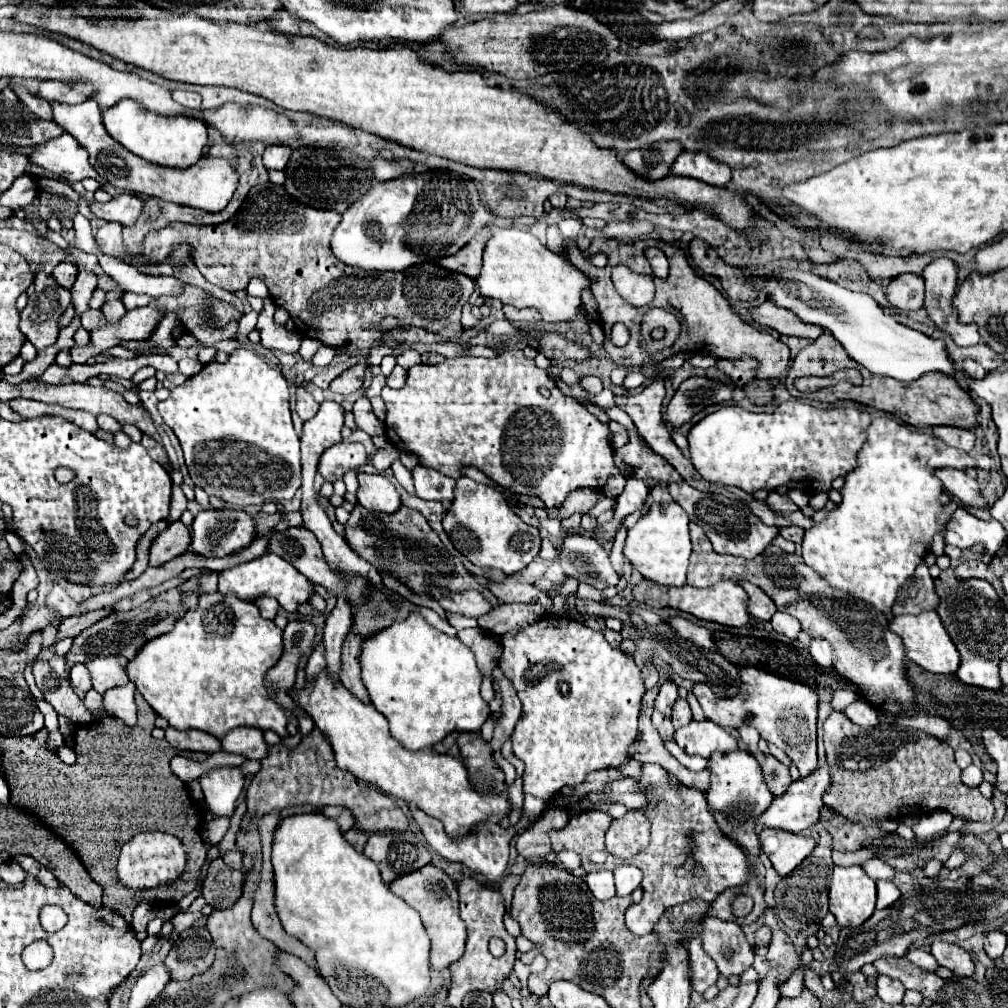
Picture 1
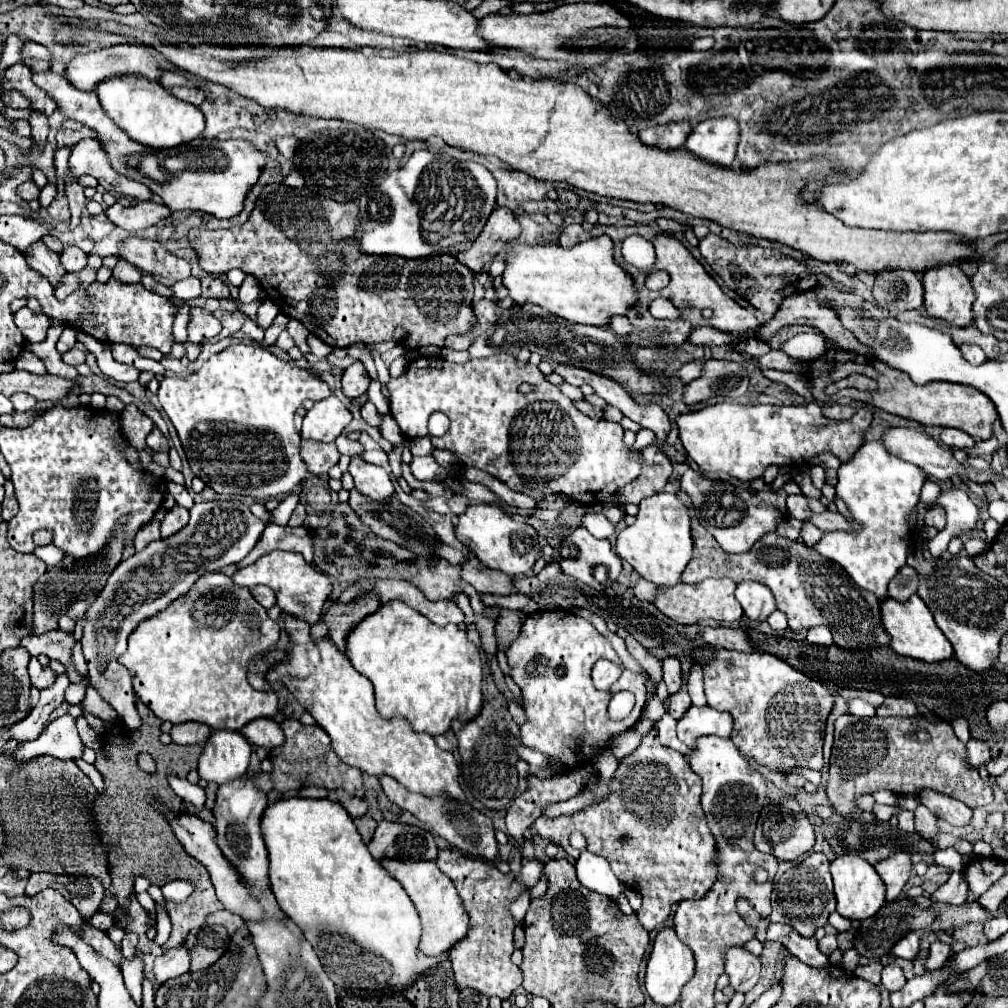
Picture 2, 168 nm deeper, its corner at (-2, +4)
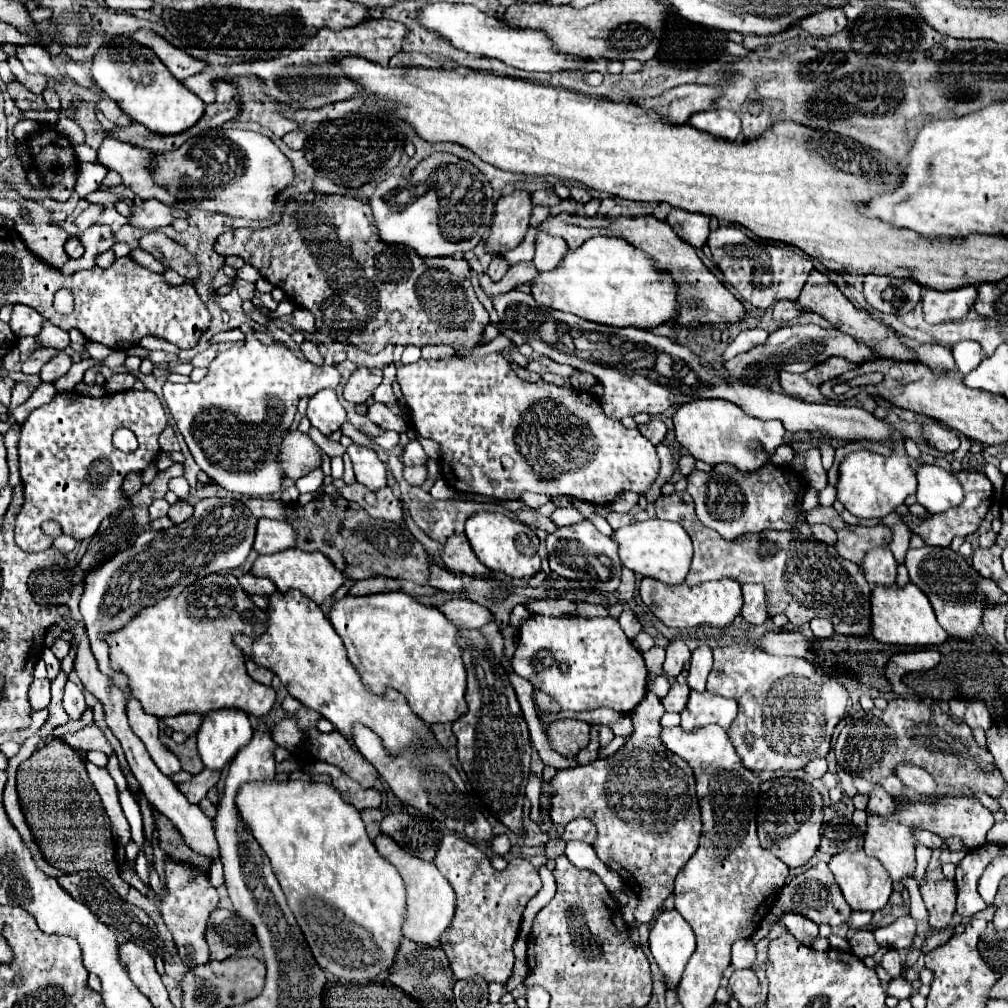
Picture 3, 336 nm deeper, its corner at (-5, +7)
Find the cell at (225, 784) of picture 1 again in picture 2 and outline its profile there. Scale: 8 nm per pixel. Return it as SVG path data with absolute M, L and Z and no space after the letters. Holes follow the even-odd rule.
M213 730L199 758L199 776L207 782L227 784L247 772L251 744L239 732Z

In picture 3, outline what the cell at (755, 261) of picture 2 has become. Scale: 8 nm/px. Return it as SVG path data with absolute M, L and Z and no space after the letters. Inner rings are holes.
M718 227L708 237L708 247L720 271L724 273L726 281L736 287L736 291L754 307L768 309L782 299L796 301L810 271L814 269L812 261L798 253L796 247L782 245L782 243L764 243L754 241L738 227ZM760 263L760 265L758 265Z

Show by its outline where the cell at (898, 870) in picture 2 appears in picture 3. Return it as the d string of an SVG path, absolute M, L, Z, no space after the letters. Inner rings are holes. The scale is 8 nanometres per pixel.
M946 795L940 797L936 803L898 803L896 815L890 819L870 815L868 817L868 831L866 831L866 841L864 841L864 851L870 857L876 857L884 869L890 873L892 881L902 881L904 877L914 877L916 869L915 846L916 839L912 835L914 827L928 829L942 839L946 837L960 837L970 849L980 847L986 843L986 833L994 825L992 813L976 799L968 795Z

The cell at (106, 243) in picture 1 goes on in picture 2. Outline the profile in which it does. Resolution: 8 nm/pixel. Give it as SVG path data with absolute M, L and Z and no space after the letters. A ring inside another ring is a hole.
M129 236L119 244L119 258L153 274L159 282L177 282L191 276L189 262L165 250L157 240Z

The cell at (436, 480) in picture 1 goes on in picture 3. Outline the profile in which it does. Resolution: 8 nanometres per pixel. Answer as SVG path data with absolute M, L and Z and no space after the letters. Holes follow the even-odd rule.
M410 441L404 447L402 463L404 465L426 465L428 463L428 455L424 453L424 449L422 449L422 445L418 441Z

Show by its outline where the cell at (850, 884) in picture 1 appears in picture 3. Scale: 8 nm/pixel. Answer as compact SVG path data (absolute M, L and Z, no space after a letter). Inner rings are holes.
M842 851L842 853L834 855L828 865L836 877L838 887L844 893L846 903L852 907L852 911L872 911L874 913L874 911L884 909L884 905L888 903L888 899L892 895L892 881L890 881L890 875L886 873L886 869L880 865L880 861L868 857L864 851L860 851L860 853Z

